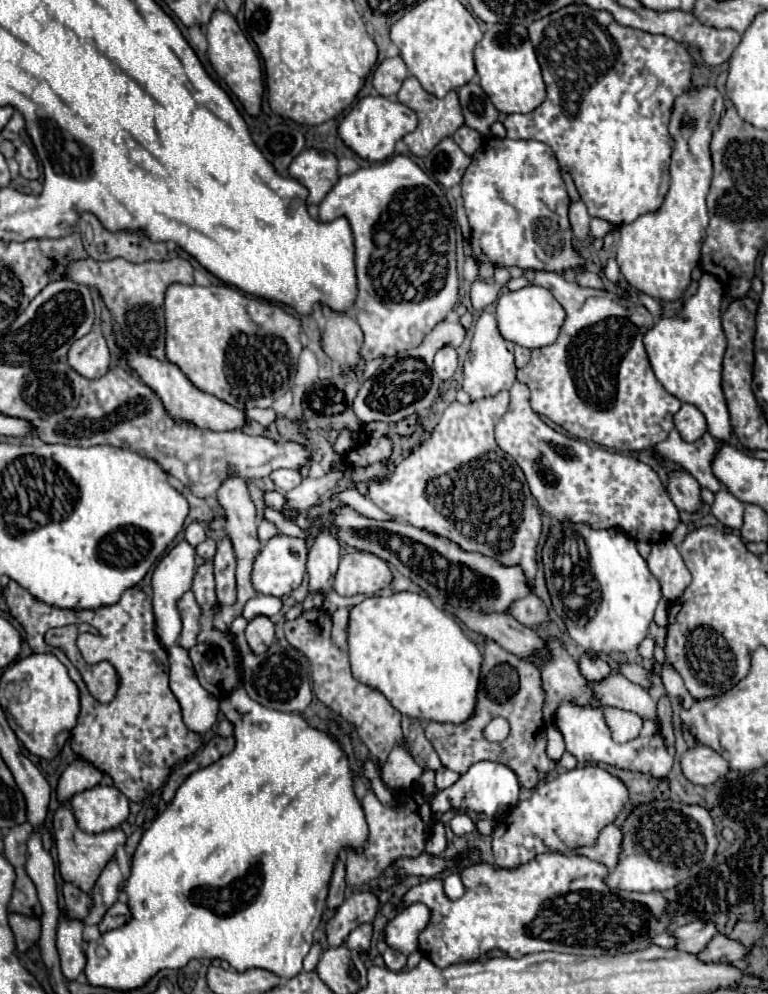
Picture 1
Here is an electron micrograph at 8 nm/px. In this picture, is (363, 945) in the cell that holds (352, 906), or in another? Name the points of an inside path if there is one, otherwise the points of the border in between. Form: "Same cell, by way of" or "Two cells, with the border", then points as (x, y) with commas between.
Two cells, with the border (344, 944), (345, 939), (349, 936), (349, 933), (351, 933), (351, 931), (354, 928), (357, 928), (359, 925), (365, 923), (373, 923)

